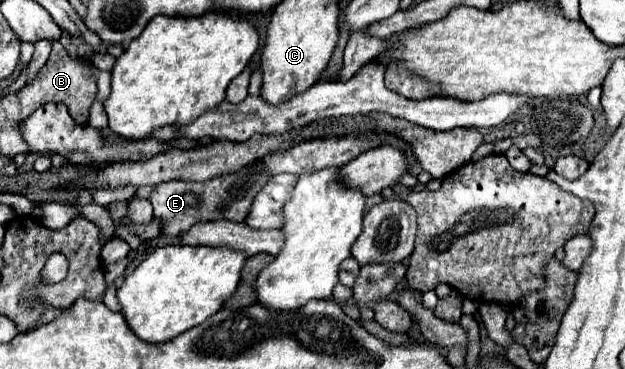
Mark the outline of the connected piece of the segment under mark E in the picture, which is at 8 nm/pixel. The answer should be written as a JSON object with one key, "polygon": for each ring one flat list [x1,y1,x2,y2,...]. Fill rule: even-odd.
{"polygon":[[251,162,243,166,239,172,225,174,211,178,207,182,183,182,183,180,171,180,163,182,155,188,155,192,149,196,155,216,161,220,161,232,167,236,179,236,185,230,189,230,195,222,205,220,231,220,231,222,245,222,247,214,251,212,251,200,255,200,255,194,263,190,263,186,269,182,269,172,261,162]]}

